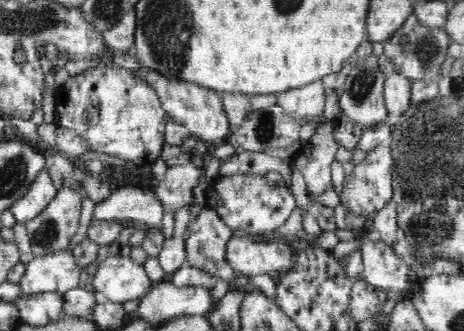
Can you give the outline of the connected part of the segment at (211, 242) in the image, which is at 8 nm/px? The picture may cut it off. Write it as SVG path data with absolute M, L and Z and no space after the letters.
M205 206L196 218L192 218L190 224L187 226L187 230L189 232L189 235L185 240L187 266L199 268L200 270L210 273L212 276L226 280L226 282L229 282L230 284L230 290L240 290L244 293L249 293L253 290L248 282L248 276L244 273L238 273L227 261L227 244L233 237L233 230L220 219L215 210Z

